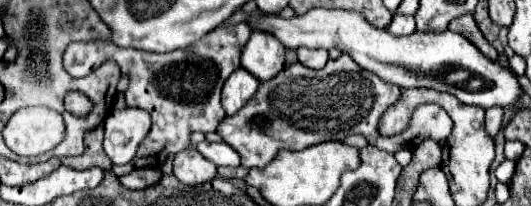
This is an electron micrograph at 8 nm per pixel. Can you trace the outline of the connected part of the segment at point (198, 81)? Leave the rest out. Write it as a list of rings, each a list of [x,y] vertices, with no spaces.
[[[244,24],[218,26],[214,32],[206,34],[202,40],[194,42],[190,48],[174,50],[166,54],[144,52],[136,48],[120,48],[110,40],[90,40],[74,42],[64,52],[64,68],[72,76],[86,76],[106,60],[114,60],[122,74],[128,78],[126,104],[142,108],[152,116],[152,128],[142,140],[136,158],[122,168],[112,168],[116,176],[128,174],[134,168],[154,166],[160,168],[166,156],[174,156],[190,146],[192,132],[216,132],[218,124],[224,120],[226,112],[220,104],[220,90],[226,78],[240,68],[240,52],[250,38],[252,28]]]

